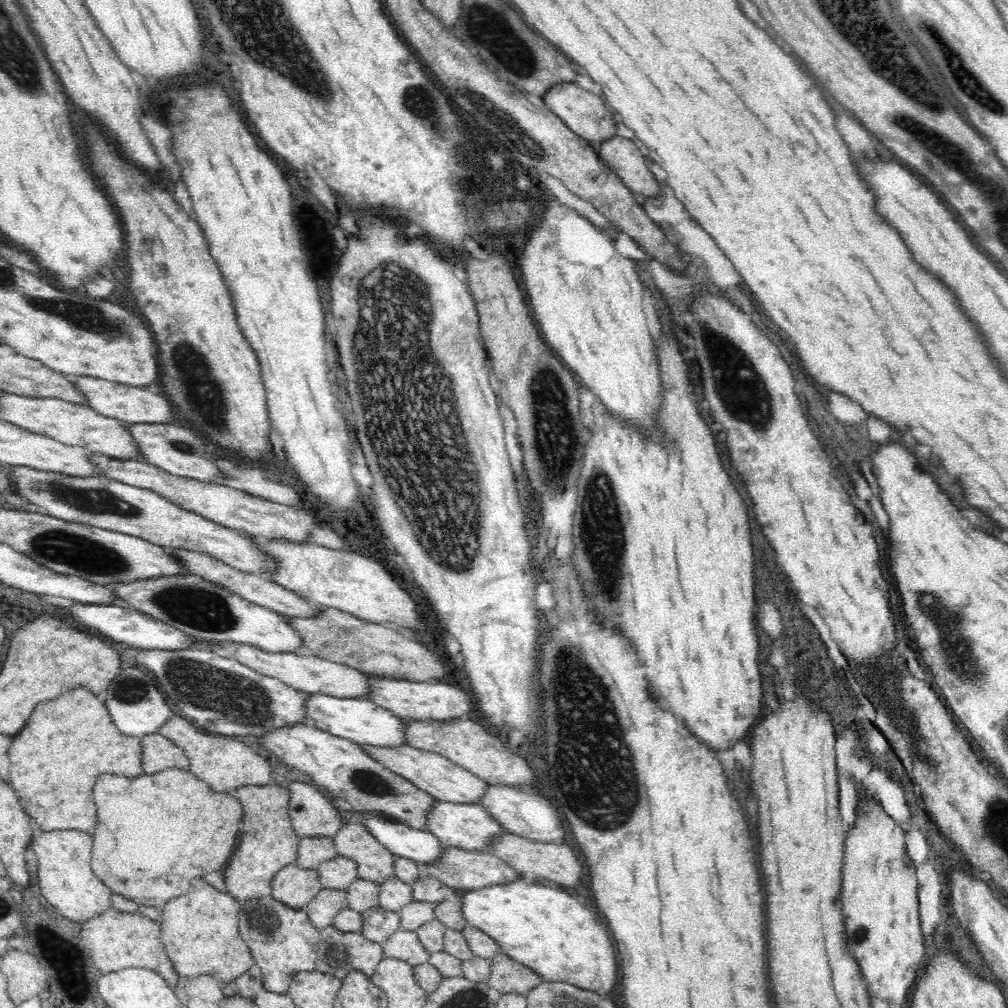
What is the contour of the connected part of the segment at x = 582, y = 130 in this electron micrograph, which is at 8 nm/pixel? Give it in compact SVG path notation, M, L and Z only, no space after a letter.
M576 83L556 84L548 88L548 92L542 96L542 99L544 99L545 106L558 115L568 125L568 128L593 143L594 146L616 136L617 115L606 108L598 95L582 89L580 85Z

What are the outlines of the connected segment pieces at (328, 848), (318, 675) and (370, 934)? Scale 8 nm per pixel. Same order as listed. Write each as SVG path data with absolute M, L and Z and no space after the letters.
M302 837L298 846L298 856L294 863L303 869L314 869L321 862L338 855L332 837Z
M210 642L216 652L254 669L260 675L271 676L299 691L309 694L327 694L336 698L363 698L370 692L372 676L355 668L318 658L317 656L298 656L294 652L266 652L251 644L238 642Z
M372 907L362 912L364 924L360 932L372 942L384 943L396 930L400 929L399 911L384 910L382 907Z

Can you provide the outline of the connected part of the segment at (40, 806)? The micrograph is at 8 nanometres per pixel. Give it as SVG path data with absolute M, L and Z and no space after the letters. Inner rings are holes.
M80 686L73 688L64 696L38 704L34 708L30 722L26 728L16 734L16 738L8 748L10 759L9 784L18 795L22 808L46 832L54 830L74 830L91 832L88 828L96 826L97 808L92 800L92 786L96 784L100 774L124 774L124 776L138 777L145 775L142 769L142 739L139 736L130 736L120 732L113 723L104 702L103 693L92 693L88 688Z

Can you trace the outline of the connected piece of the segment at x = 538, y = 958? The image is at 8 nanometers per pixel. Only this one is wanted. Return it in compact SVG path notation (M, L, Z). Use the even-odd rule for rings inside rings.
M520 878L510 884L466 890L458 901L466 921L493 937L505 955L540 974L544 981L567 983L586 991L596 992L602 997L614 990L618 976L618 962L608 937L608 930L602 918L598 916L600 913L582 905L574 898L574 892L564 888L561 890L550 888L542 883L527 882Z

